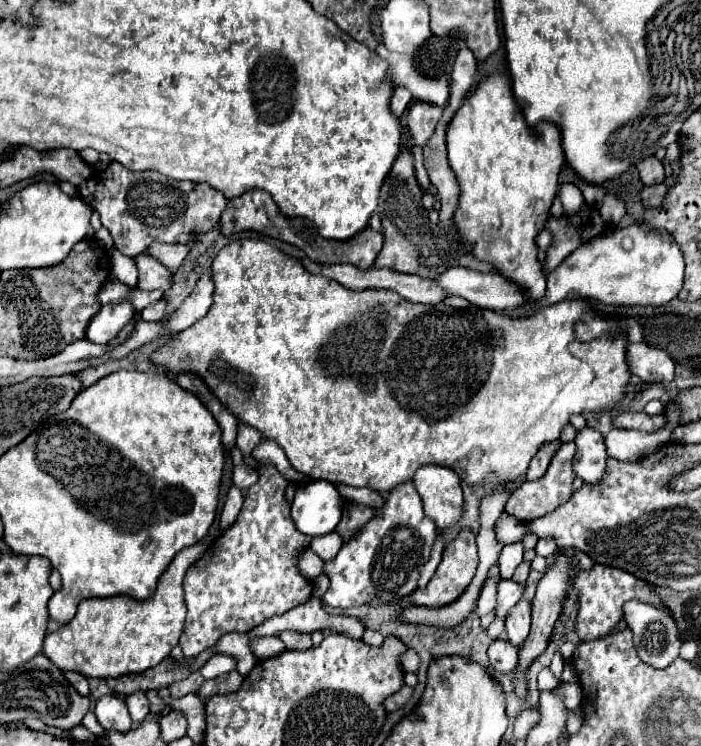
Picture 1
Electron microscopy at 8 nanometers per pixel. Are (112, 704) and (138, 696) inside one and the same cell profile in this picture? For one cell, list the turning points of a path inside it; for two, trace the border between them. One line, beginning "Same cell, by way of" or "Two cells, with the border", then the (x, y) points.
Two cells, with the border (124, 696), (125, 703), (127, 704), (131, 719), (134, 721), (135, 725)

